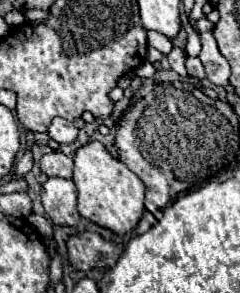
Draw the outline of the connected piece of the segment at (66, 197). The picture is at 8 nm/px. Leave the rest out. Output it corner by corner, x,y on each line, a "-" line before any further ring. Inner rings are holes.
49,178
43,184
41,200
43,200
47,216
55,224
67,224
67,226
77,224
77,220
79,220
77,188
75,188
73,180

